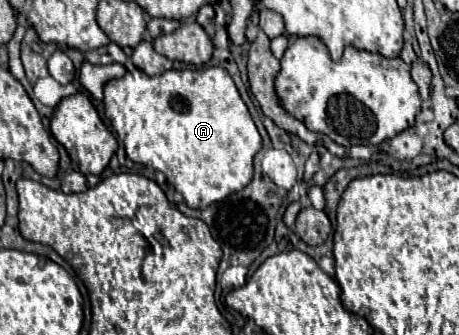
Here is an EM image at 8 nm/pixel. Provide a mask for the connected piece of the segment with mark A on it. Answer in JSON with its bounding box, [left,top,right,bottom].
[104,67,262,209]

